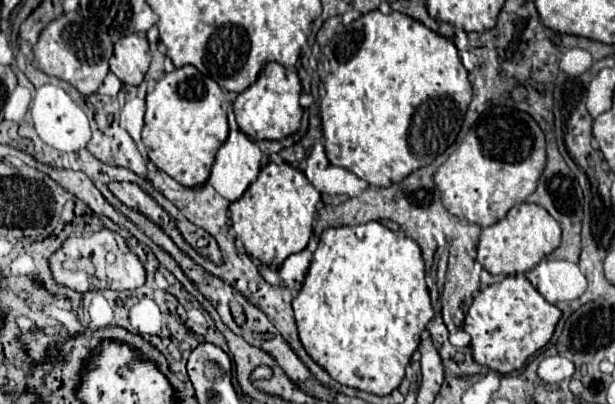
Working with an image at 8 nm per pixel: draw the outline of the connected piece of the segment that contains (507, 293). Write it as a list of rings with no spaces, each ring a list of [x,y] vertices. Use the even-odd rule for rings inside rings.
[[[511,275],[481,289],[469,307],[463,329],[471,335],[471,351],[477,363],[499,373],[513,373],[549,343],[559,317],[561,311],[545,301],[525,275]]]

